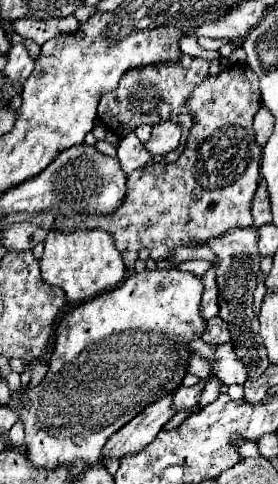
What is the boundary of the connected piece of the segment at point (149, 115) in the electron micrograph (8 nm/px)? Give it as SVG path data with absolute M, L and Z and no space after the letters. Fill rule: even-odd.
M180 55L176 61L164 61L144 67L134 67L126 71L118 83L118 87L112 93L106 93L100 99L98 105L98 119L106 123L110 131L114 131L118 137L128 135L132 129L136 129L142 123L158 125L158 123L178 123L182 130L182 137L178 148L167 153L164 165L169 165L179 158L182 150L186 147L188 131L192 127L192 121L188 119L188 111L184 107L188 95L192 95L194 87L200 85L208 77L208 61L202 57L190 57Z

